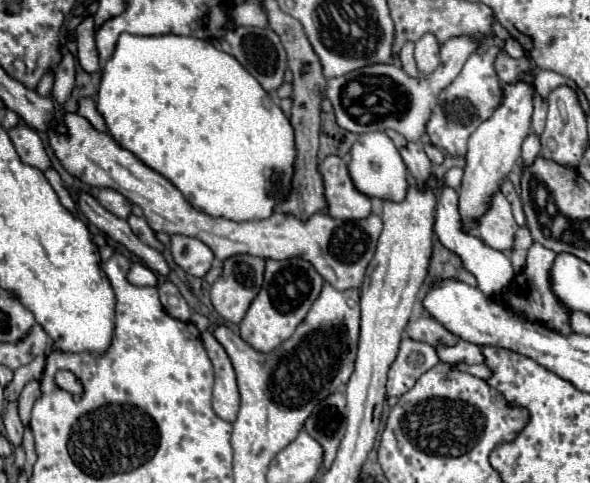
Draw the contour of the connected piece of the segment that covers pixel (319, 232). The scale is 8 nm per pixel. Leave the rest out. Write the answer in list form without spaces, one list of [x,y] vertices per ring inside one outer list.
[[[64,114],[64,122],[68,128],[66,136],[56,134],[54,130],[48,132],[50,146],[62,166],[86,184],[112,188],[124,194],[130,202],[138,204],[144,210],[144,218],[154,232],[198,238],[214,252],[218,260],[226,260],[236,254],[250,254],[264,260],[302,258],[310,262],[316,272],[338,290],[362,286],[364,272],[376,252],[376,242],[382,230],[380,216],[370,214],[362,220],[334,220],[324,212],[316,212],[308,220],[298,220],[292,214],[274,212],[266,220],[250,220],[240,224],[228,218],[214,218],[196,210],[190,202],[184,200],[184,196],[172,182],[150,170],[132,152],[120,148],[108,134],[96,132],[80,114]]]

